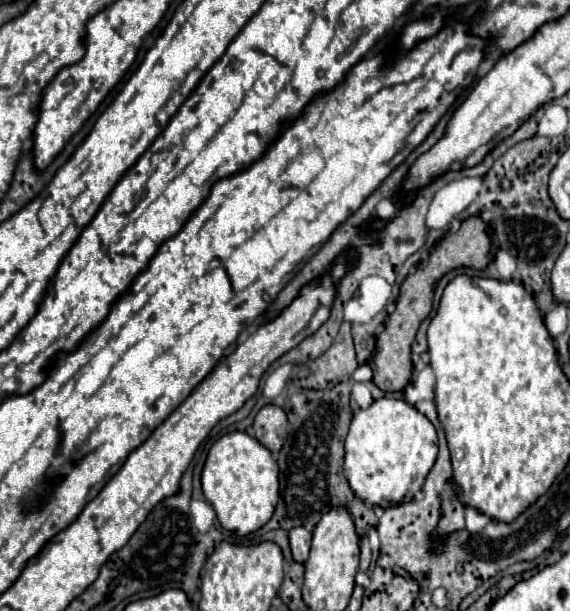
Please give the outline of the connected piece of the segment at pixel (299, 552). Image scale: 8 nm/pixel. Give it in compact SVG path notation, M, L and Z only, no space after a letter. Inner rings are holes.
M295 527L289 531L289 543L291 543L293 559L297 563L305 563L311 549L311 533L305 527Z

